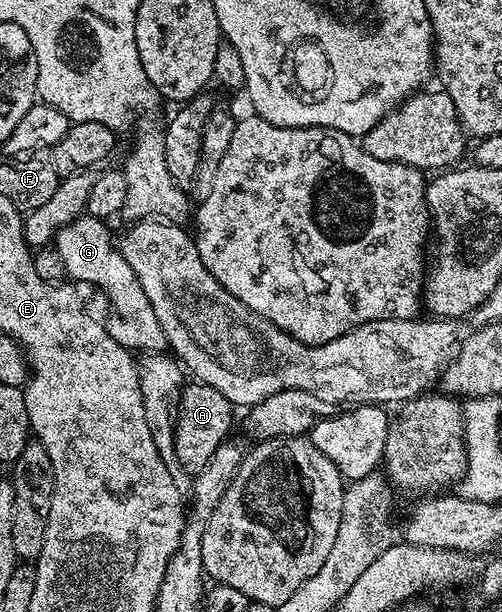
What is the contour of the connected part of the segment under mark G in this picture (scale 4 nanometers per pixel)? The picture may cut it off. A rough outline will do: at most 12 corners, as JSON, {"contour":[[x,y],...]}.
{"contour":[[85,213],[56,236],[75,284],[106,294],[112,341],[165,352],[156,309],[103,220]]}

